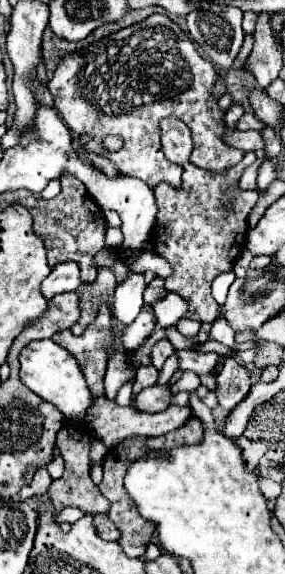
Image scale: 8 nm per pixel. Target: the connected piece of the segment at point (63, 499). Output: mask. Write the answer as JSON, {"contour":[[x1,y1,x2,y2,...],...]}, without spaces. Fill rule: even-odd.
{"contour":[[65,423,61,427,61,431,57,433,57,443,61,449,61,455,65,459,65,473,61,479,55,479,49,487,49,499,53,503,53,507,57,511,61,511,63,507,79,507,85,513,105,513,109,511,111,503,101,495,99,487,91,481,89,477,89,431,85,425,77,425,77,423]]}

